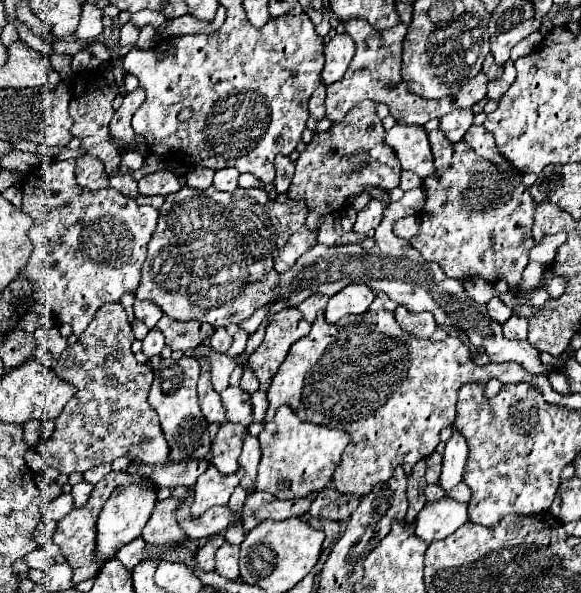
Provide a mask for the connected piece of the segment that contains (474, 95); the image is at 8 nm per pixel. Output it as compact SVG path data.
M351 19L345 23L345 33L353 37L357 51L343 79L326 87L325 117L333 123L339 123L355 103L363 99L373 99L377 103L385 103L397 121L423 127L427 121L435 117L441 119L459 107L473 107L479 99L487 95L487 77L483 73L473 77L455 95L447 95L443 99L421 99L419 95L411 95L407 87L403 87L403 81L401 81L401 51L403 51L403 39L407 33L407 25L401 21L391 29L375 31L367 21Z

